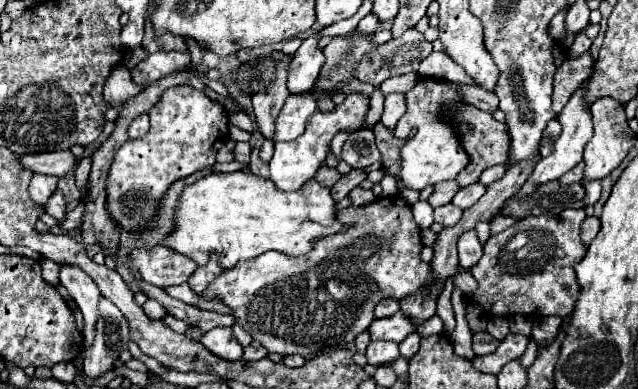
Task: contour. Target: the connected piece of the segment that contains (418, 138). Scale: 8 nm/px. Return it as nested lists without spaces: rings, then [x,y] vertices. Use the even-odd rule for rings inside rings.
[[[420,78],[416,88],[406,94],[406,102],[408,102],[408,110],[398,120],[394,134],[404,140],[410,136],[410,130],[414,126],[418,126],[418,132],[412,138],[408,138],[400,148],[400,180],[404,182],[406,188],[412,190],[422,190],[442,180],[454,180],[456,174],[462,168],[466,168],[468,156],[460,148],[456,132],[450,128],[446,118],[438,114],[440,102],[460,102],[454,84],[438,78]]]

